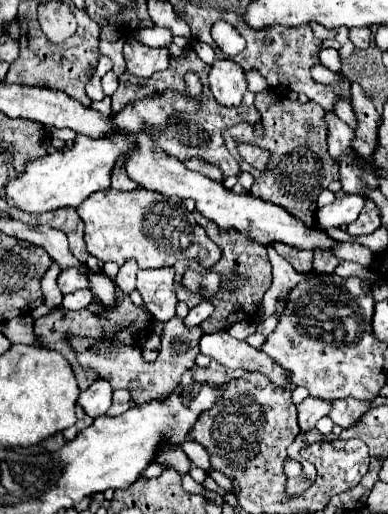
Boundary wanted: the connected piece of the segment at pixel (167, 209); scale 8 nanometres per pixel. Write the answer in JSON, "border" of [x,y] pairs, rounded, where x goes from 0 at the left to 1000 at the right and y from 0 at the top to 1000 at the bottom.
{"border":[[[278,366],[222,385],[222,393],[196,405],[196,412],[222,436],[216,467],[227,490],[263,510],[284,506],[314,514],[345,502],[361,521],[418,521],[448,518],[454,506],[500,502],[526,521],[541,521],[572,498],[562,479],[531,463],[521,440],[500,432],[500,420],[474,405],[464,385],[428,385],[407,374],[366,366],[340,374],[299,374]]]}

